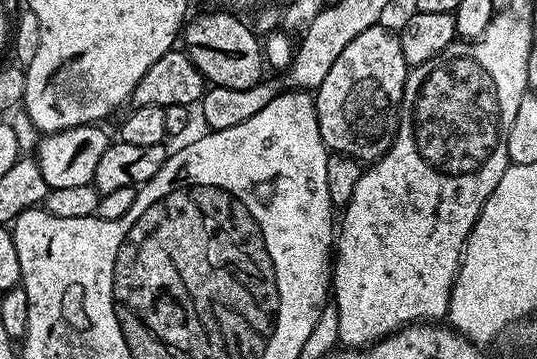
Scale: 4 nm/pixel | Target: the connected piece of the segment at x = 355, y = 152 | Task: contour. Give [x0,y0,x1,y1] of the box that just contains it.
[314,25,407,165]

